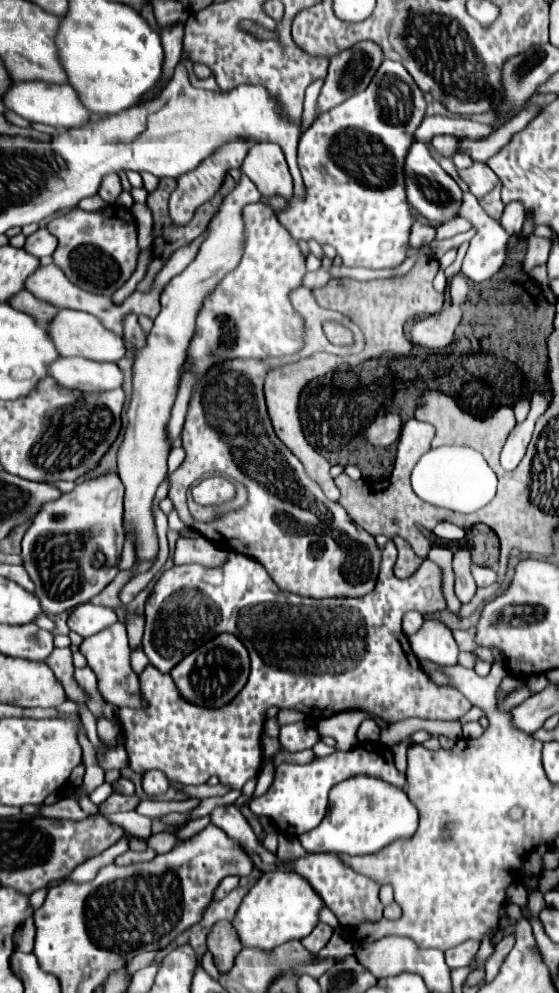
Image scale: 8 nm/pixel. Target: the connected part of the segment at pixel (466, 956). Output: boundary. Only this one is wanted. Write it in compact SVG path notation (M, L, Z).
M466 940L462 946L456 946L452 950L446 950L446 964L450 968L458 968L458 966L468 966L472 956L478 952L480 942L476 940Z

